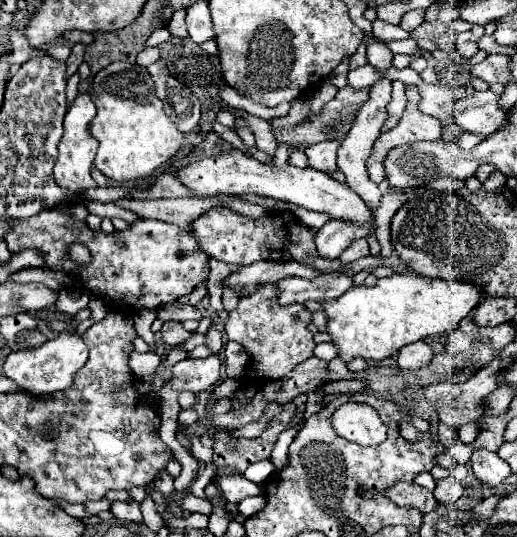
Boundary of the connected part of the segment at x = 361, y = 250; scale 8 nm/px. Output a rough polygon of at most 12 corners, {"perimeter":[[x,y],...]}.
{"perimeter":[[366,239],[352,241],[338,259],[352,263],[370,255]]}

